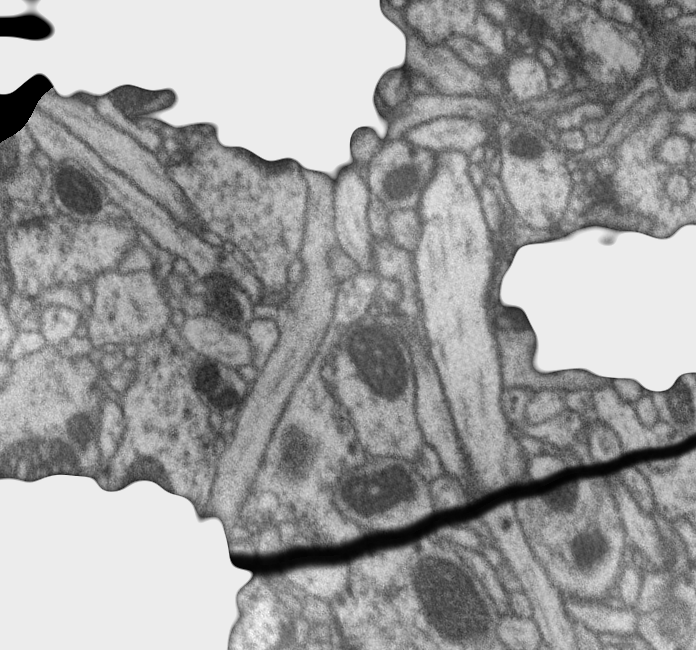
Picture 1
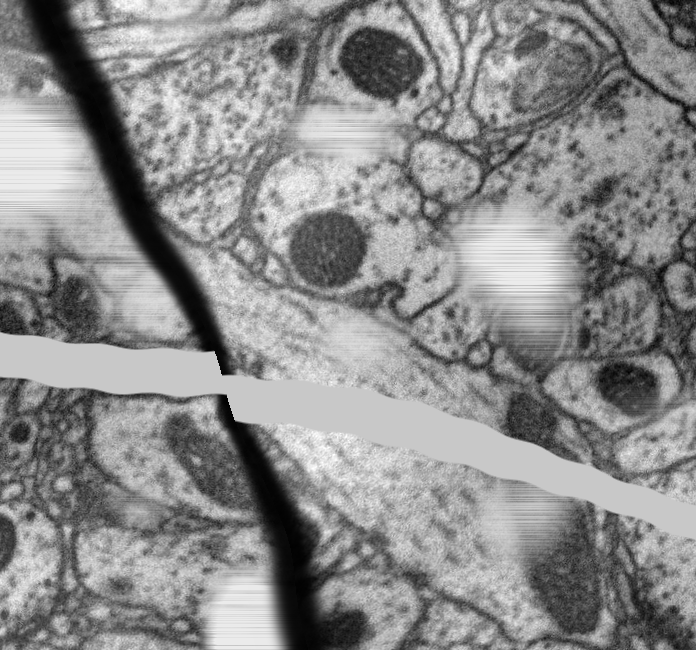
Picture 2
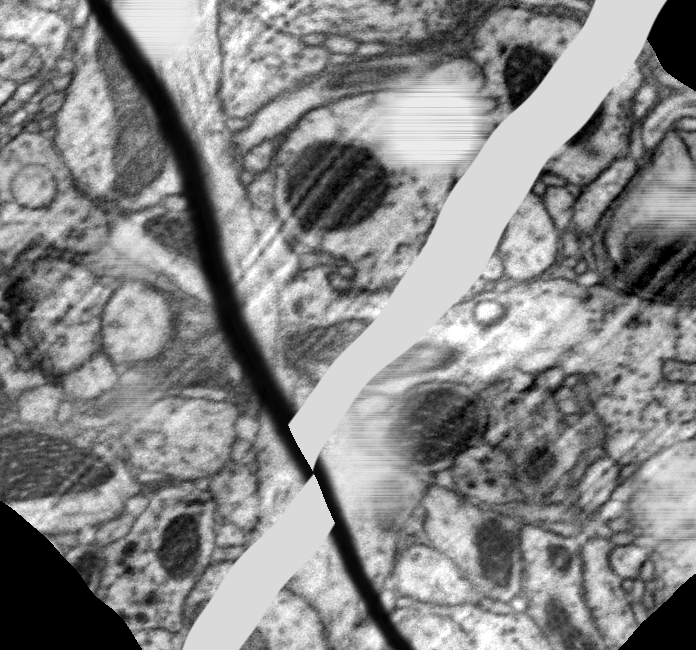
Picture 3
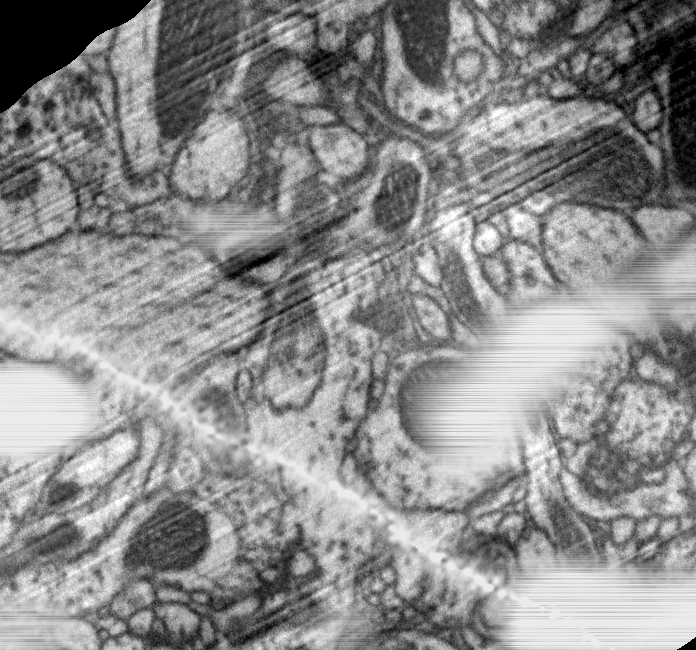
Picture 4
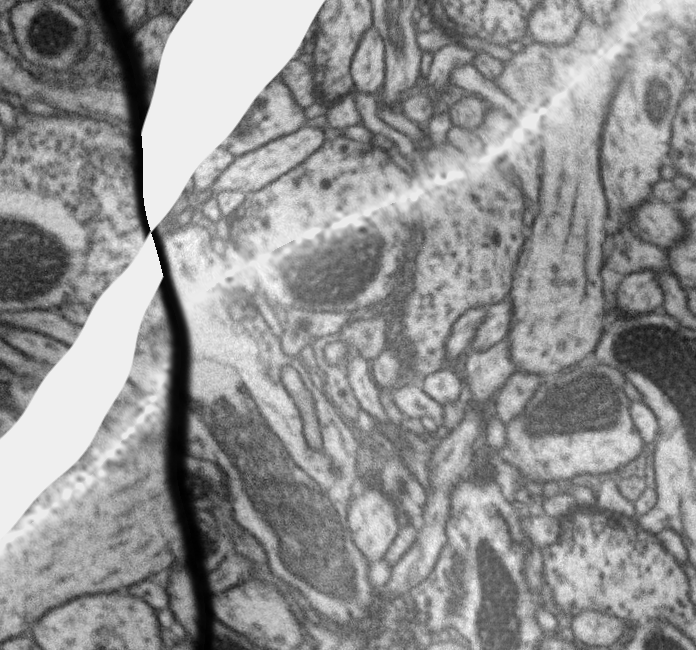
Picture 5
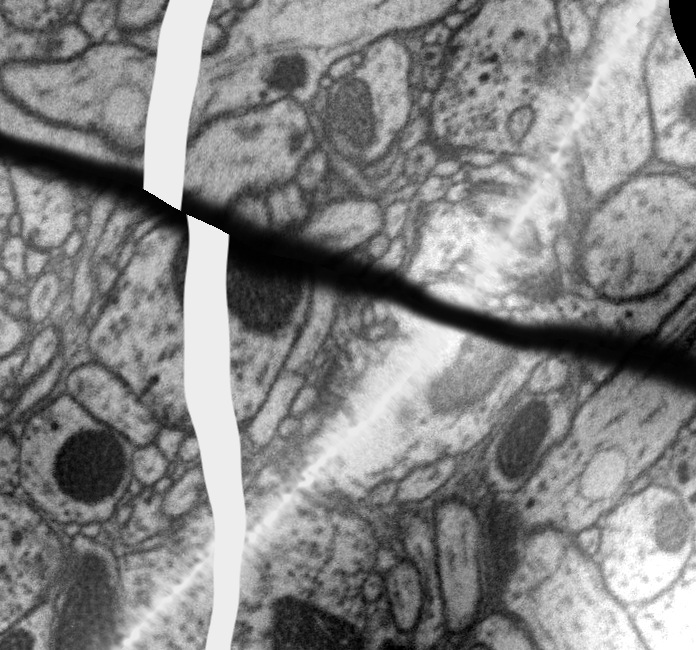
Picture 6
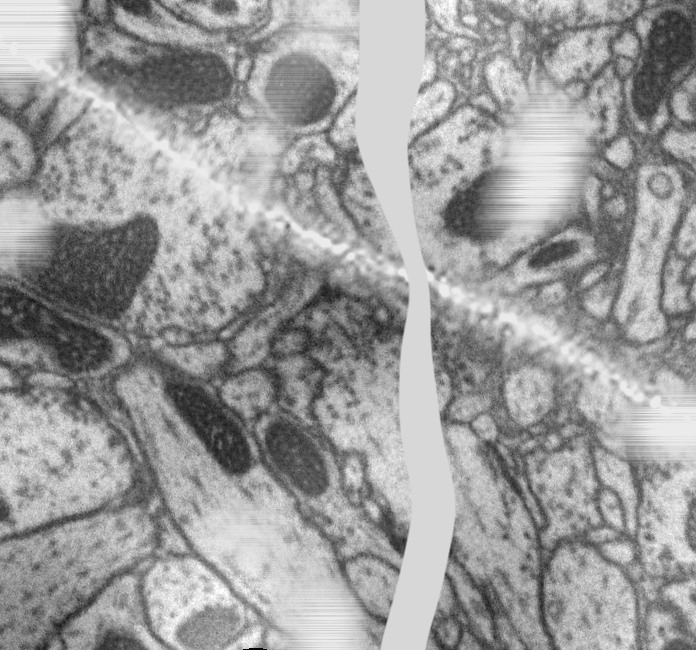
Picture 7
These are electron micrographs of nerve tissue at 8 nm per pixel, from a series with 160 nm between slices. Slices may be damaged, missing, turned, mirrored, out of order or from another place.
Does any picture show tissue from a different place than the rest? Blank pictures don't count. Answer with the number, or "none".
1

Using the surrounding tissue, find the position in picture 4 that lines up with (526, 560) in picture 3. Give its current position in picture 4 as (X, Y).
(93, 522)

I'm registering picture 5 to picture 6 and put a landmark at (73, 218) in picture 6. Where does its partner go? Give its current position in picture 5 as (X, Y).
(456, 114)

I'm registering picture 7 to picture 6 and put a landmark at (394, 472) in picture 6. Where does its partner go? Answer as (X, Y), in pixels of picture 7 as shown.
(275, 348)

